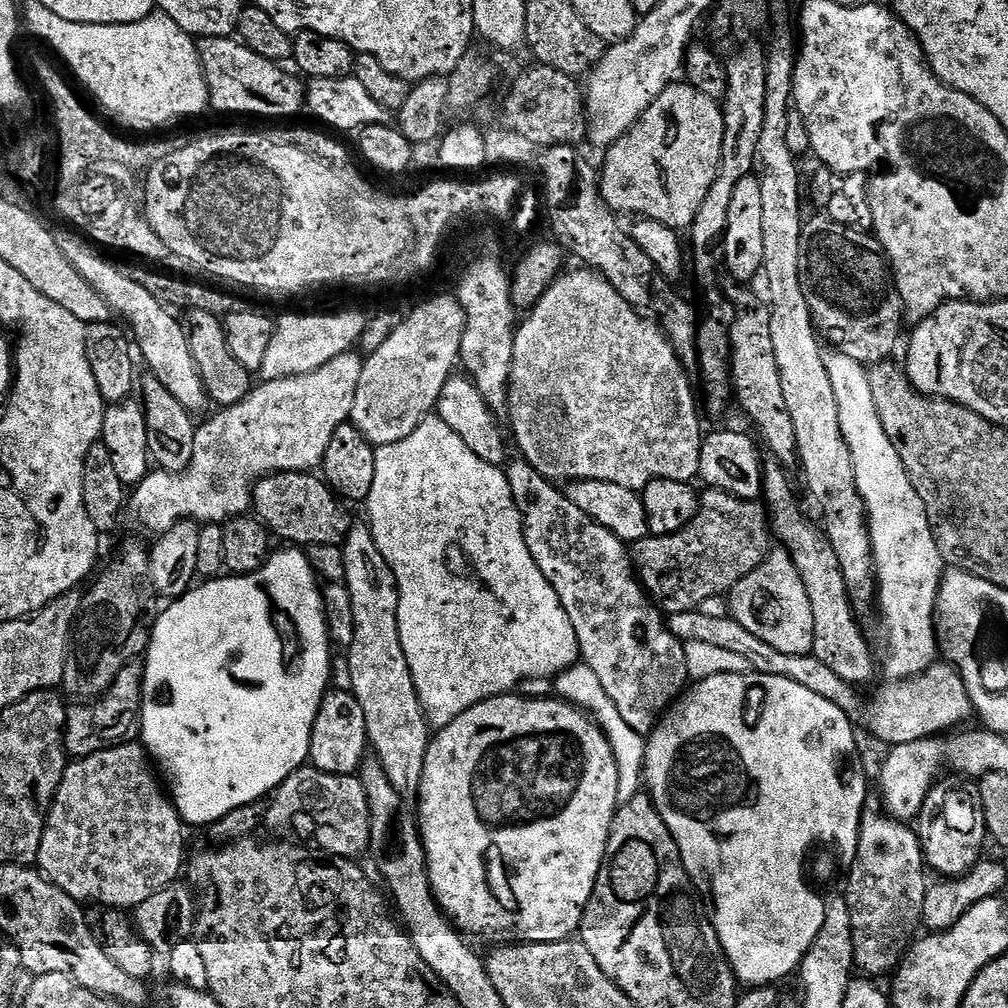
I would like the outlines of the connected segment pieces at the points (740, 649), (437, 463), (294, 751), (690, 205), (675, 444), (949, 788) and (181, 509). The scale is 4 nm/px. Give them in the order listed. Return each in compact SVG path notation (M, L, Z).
M698 610L695 612L673 612L667 617L666 623L668 629L679 640L685 642L706 642L709 646L718 646L722 650L730 650L732 653L740 655L741 658L746 658L746 662L750 662L753 669L757 672L790 678L790 682L798 682L798 686L806 686L806 690L814 690L814 694L822 694L822 698L826 698L826 702L834 702L834 706L838 706L838 710L846 713L853 725L859 726L861 729L864 727L870 735L877 736L884 743L884 746L930 740L939 737L941 734L948 734L953 730L959 729L961 726L964 726L959 726L959 724L966 723L971 716L974 716L972 696L969 692L970 686L964 681L959 670L947 662L931 664L925 672L918 674L914 678L893 680L885 683L885 688L878 689L876 696L870 700L863 700L856 693L859 692L857 685L847 684L842 678L838 678L838 674L834 674L834 670L830 670L830 666L824 665L823 662L818 662L816 656L811 654L807 656L802 654L782 654L782 650L774 650L774 646L769 646L767 642L762 642L762 638L757 638L755 634L750 634L750 630L746 630L746 626L742 626L737 620L733 620L731 615L712 618Z
M426 416L408 438L376 448L374 486L370 486L366 507L366 523L371 528L374 542L378 542L378 550L382 550L382 558L386 558L398 586L398 634L402 638L402 650L406 650L406 662L410 662L410 674L414 678L414 686L418 690L418 698L422 702L429 729L439 730L450 726L450 722L454 722L458 714L466 714L470 706L495 696L509 695L527 680L536 680L539 676L555 678L581 659L574 626L570 626L570 618L554 586L546 582L542 570L538 570L538 562L534 562L526 546L522 514L510 490L507 471L501 465L482 462L482 458L478 458L478 454L474 454L474 450L470 450L470 446L466 446L466 442L462 442L462 438L458 438L458 434L454 434L454 430L450 430L450 426L446 426L446 422L442 422L439 416Z
M288 546L285 549L285 552L273 551L256 572L224 574L221 580L212 580L201 588L193 587L183 596L173 599L169 603L172 605L165 612L163 609L152 625L152 640L148 644L146 659L143 661L144 697L140 703L138 736L149 757L154 761L170 793L170 799L176 805L177 814L185 825L211 826L217 824L226 814L230 814L230 810L238 810L238 806L246 806L255 800L264 800L269 794L275 793L280 783L290 778L290 774L305 767L308 760L314 718L318 718L318 710L322 706L324 695L330 690L331 684L328 683L332 680L334 643L329 636L322 588L316 573L312 571L307 555L296 546Z
M673 82L648 109L641 114L638 122L622 138L607 149L608 161L598 172L600 197L613 212L633 212L633 217L657 220L677 230L691 229L698 214L698 206L706 202L710 186L720 173L722 146L724 145L724 110L721 101L706 98L702 90L694 90L687 82Z
M588 270L565 271L542 294L542 298L523 317L514 338L514 358L508 383L508 410L506 419L512 423L512 436L520 447L519 455L528 461L538 474L553 482L593 480L594 482L614 482L633 490L643 490L652 480L682 480L692 482L700 475L700 416L696 413L696 396L688 381L689 369L678 358L668 335L655 319L632 308L626 298L614 286L610 286L607 275L593 274Z
M948 774L933 784L914 827L924 851L924 862L940 878L964 876L982 859L984 840L989 839L984 821L980 785L975 779Z
M351 351L338 354L338 358L330 358L326 366L318 366L318 370L310 374L257 383L244 400L236 405L221 407L213 420L197 427L194 458L185 472L152 470L141 484L131 489L126 504L127 519L129 516L138 527L145 528L151 534L170 530L180 520L220 526L245 515L253 507L253 488L257 481L276 472L311 473L319 469L324 463L326 446L330 446L330 438L334 438L334 430L349 423L363 366L364 360Z

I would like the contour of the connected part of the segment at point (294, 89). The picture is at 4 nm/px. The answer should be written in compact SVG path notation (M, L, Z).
M208 37L197 43L200 61L203 64L204 77L206 78L209 107L215 112L226 114L248 114L250 116L262 116L270 118L282 118L298 113L306 104L306 86L294 76L288 74L277 61L262 58L254 50L250 50L238 38L235 37Z

